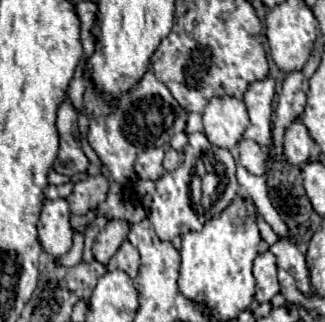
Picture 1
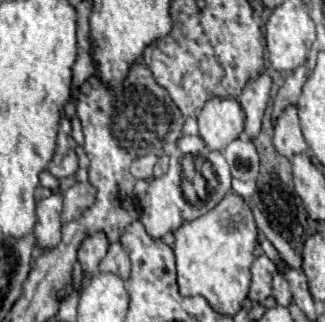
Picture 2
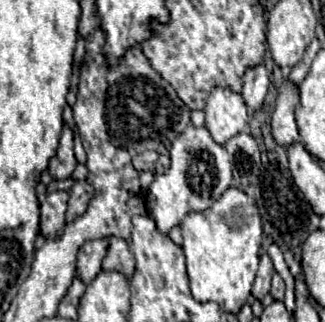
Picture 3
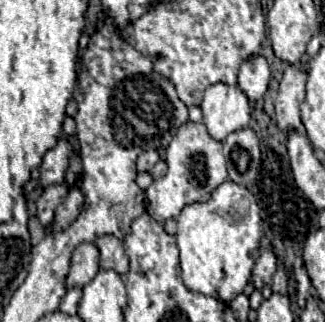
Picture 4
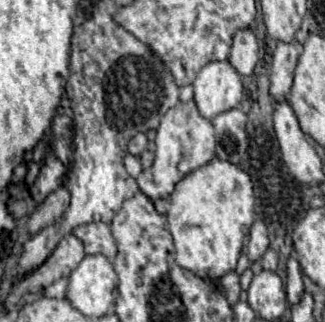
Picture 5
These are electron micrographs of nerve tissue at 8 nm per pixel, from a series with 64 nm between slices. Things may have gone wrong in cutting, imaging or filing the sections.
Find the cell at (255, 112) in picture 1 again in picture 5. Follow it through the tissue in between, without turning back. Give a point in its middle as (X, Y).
(244, 50)

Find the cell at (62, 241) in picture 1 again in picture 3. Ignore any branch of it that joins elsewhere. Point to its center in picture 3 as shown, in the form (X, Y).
(54, 211)

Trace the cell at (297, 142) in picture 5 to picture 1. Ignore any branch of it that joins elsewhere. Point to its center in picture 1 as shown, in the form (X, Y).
(319, 182)

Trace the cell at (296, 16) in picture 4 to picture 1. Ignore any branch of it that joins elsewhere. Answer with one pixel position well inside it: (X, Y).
(291, 29)

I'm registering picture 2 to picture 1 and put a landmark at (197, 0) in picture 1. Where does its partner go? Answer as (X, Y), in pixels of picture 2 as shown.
(202, 4)

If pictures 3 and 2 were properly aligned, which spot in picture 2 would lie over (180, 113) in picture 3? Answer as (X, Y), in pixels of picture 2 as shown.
(177, 116)

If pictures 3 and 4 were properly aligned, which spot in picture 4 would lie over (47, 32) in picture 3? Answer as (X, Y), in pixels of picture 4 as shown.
(49, 38)

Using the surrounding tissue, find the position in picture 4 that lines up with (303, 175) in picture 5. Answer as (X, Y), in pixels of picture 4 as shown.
(314, 191)

